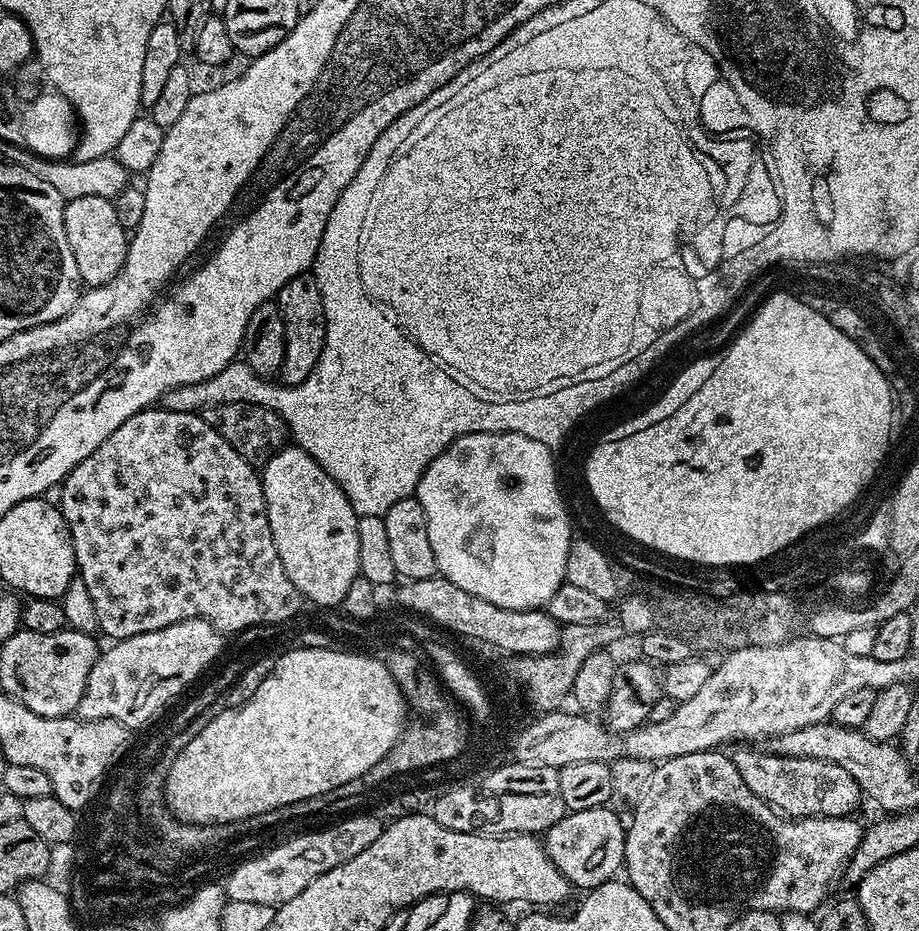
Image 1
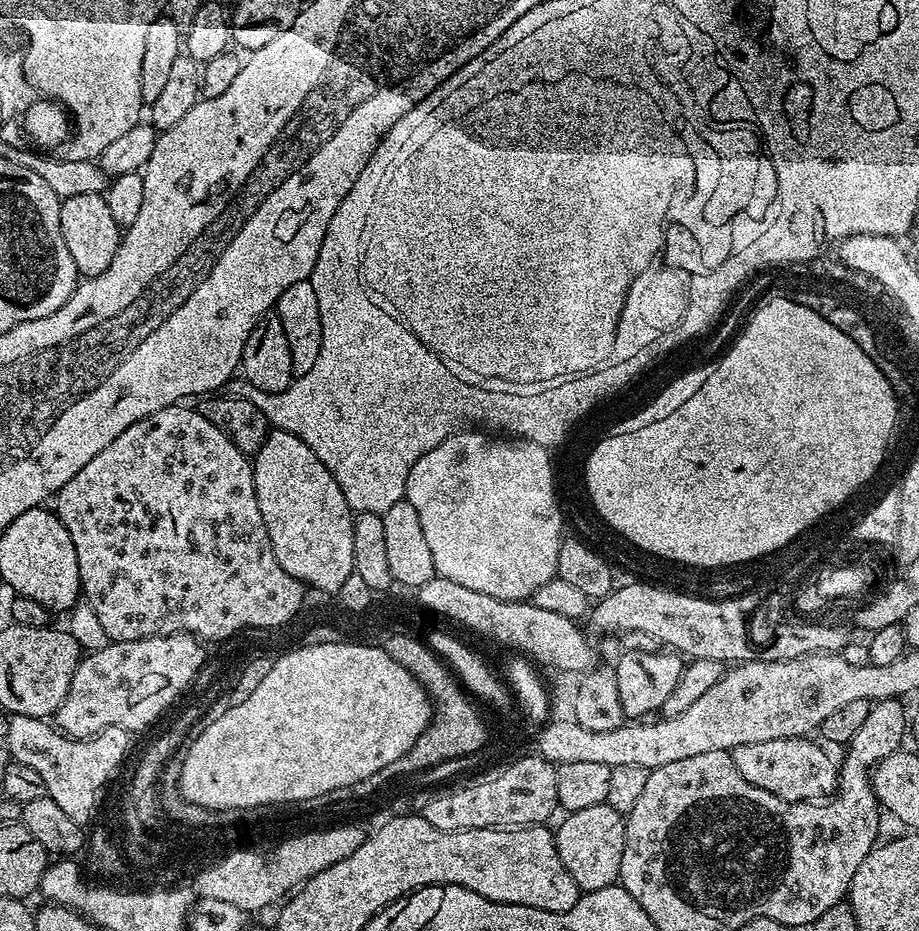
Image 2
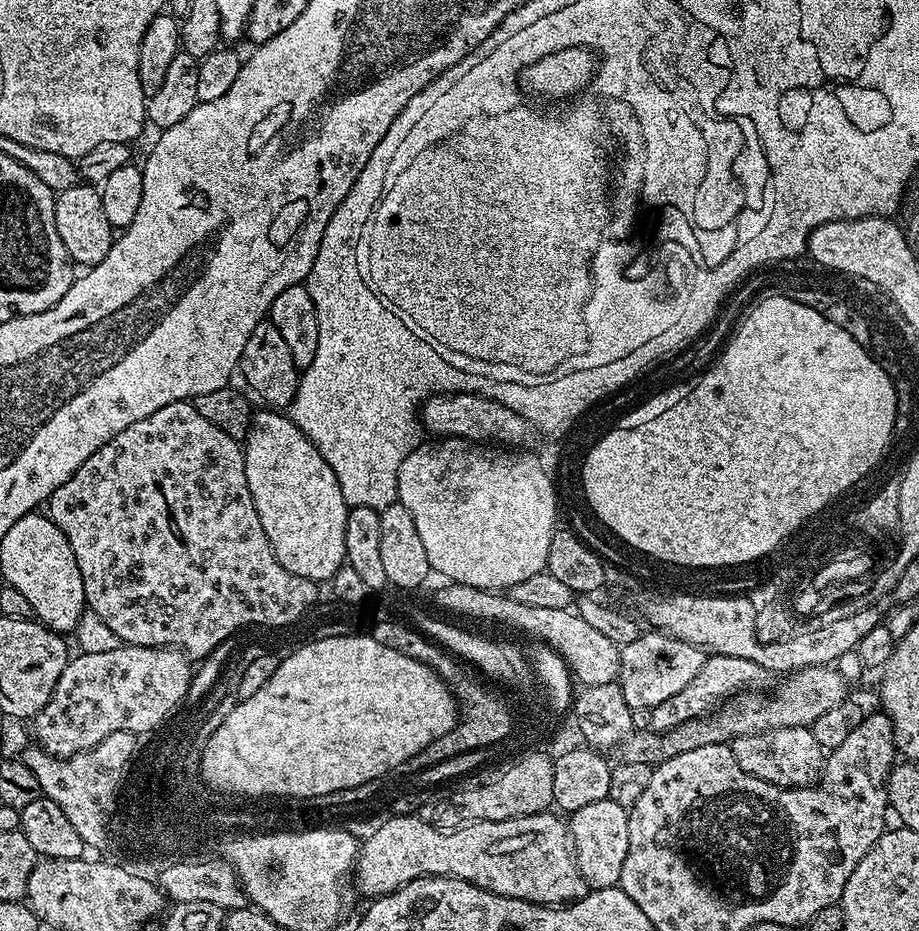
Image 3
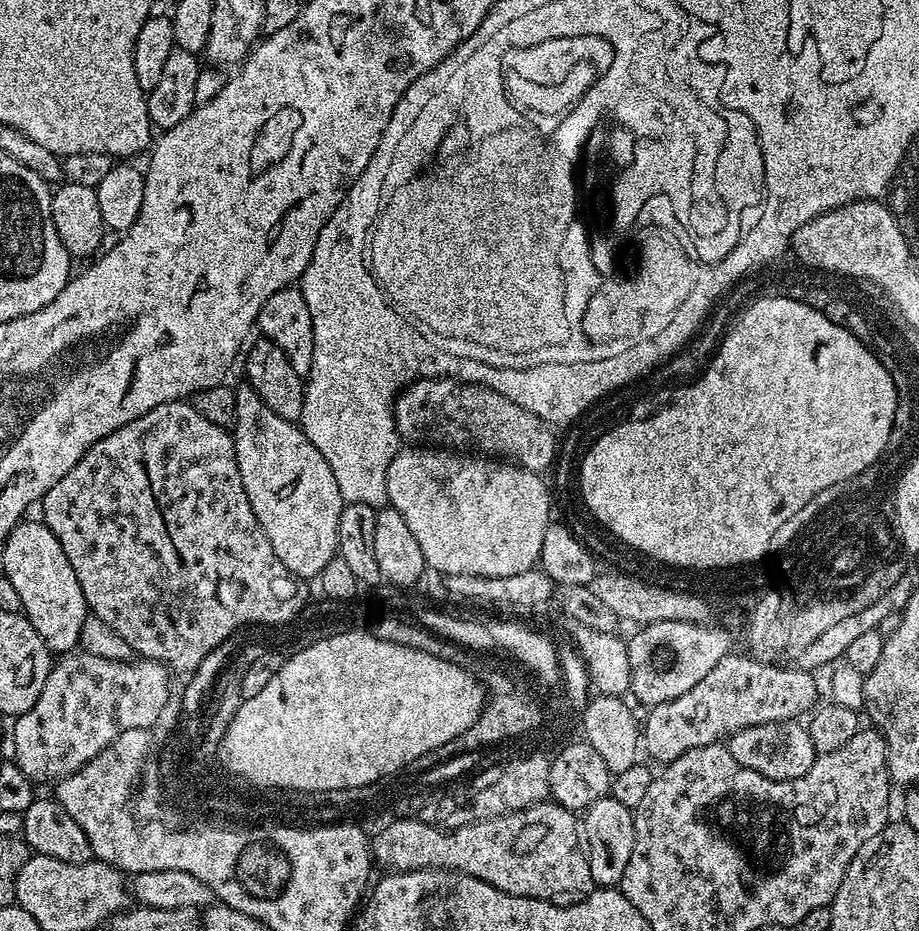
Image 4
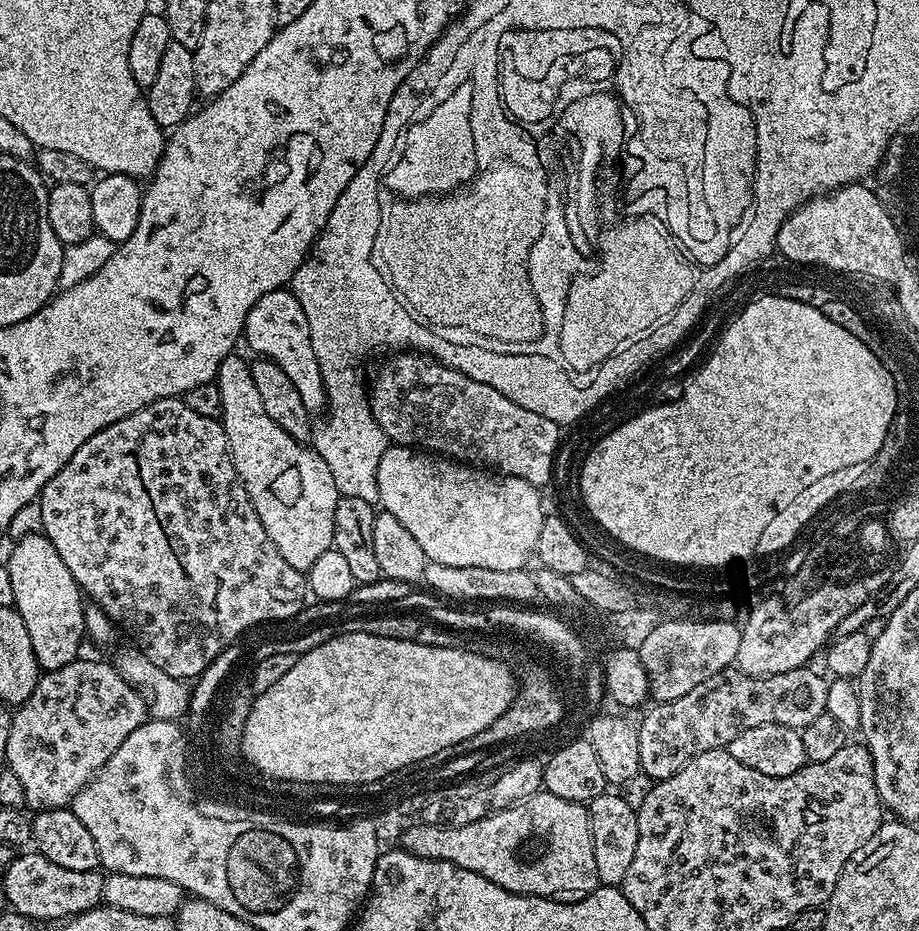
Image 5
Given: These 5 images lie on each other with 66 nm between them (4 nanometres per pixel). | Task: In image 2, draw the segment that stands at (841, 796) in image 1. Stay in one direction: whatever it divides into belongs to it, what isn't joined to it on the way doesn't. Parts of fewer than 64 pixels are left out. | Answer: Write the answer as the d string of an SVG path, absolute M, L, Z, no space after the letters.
M795 736L770 742L746 742L731 749L731 753L738 774L742 774L746 782L796 804L799 800L816 802L835 793L838 764L835 759L832 761L828 757L829 749L824 748L819 748L812 738Z

